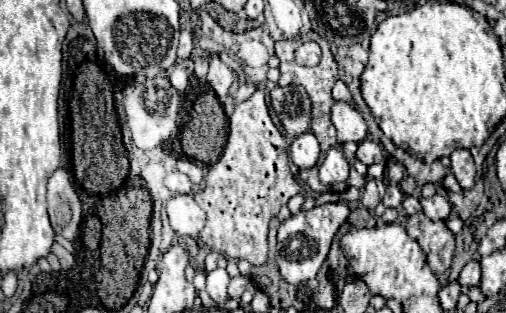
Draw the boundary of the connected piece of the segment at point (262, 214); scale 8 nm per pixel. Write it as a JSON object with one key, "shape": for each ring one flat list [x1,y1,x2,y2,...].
{"shape":[[256,90,248,100,236,104,228,118,226,148,204,180,206,188,194,194,194,200,202,210,208,210,208,220,196,244,200,248,218,250,228,258,244,258,252,266,262,266,268,256,270,220,300,192,300,184,288,166,286,140,268,114,262,90]]}

